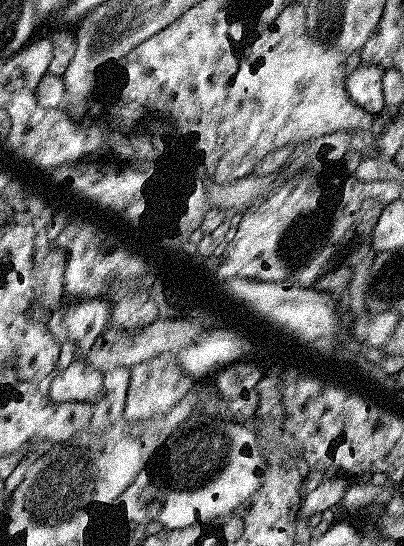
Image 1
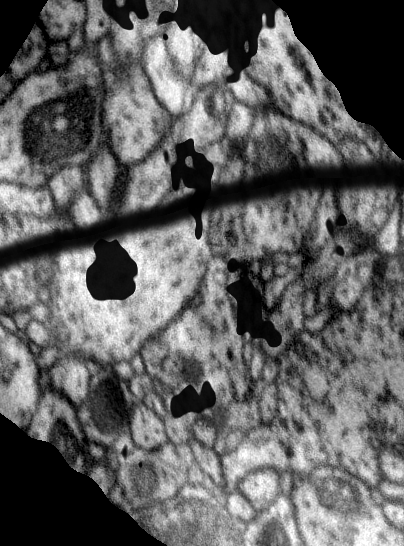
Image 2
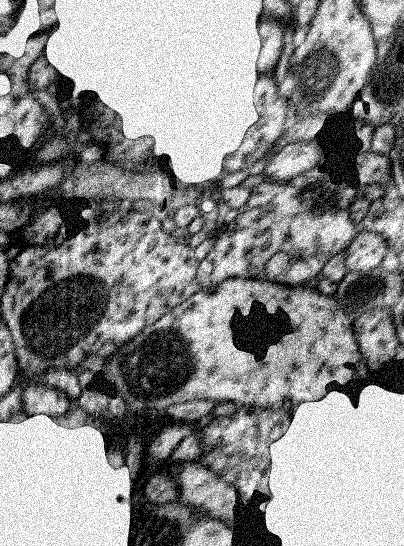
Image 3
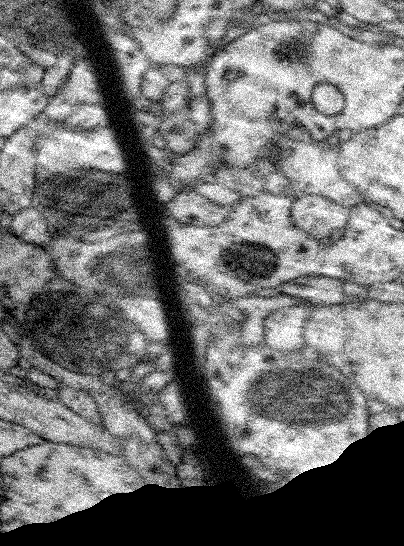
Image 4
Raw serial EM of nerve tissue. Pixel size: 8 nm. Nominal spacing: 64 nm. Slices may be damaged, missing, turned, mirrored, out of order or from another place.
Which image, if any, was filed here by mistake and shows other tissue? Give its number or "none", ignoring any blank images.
4

